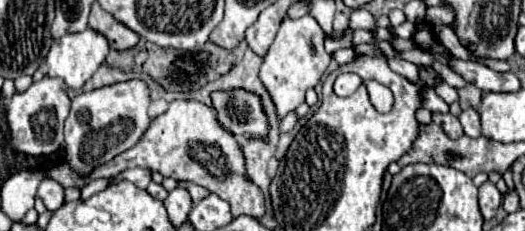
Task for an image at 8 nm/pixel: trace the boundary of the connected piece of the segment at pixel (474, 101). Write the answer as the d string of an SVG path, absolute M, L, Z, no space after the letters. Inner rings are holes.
M468 84L465 88L457 89L460 97L459 104L462 110L466 107L477 109L481 103L483 92L475 85Z

